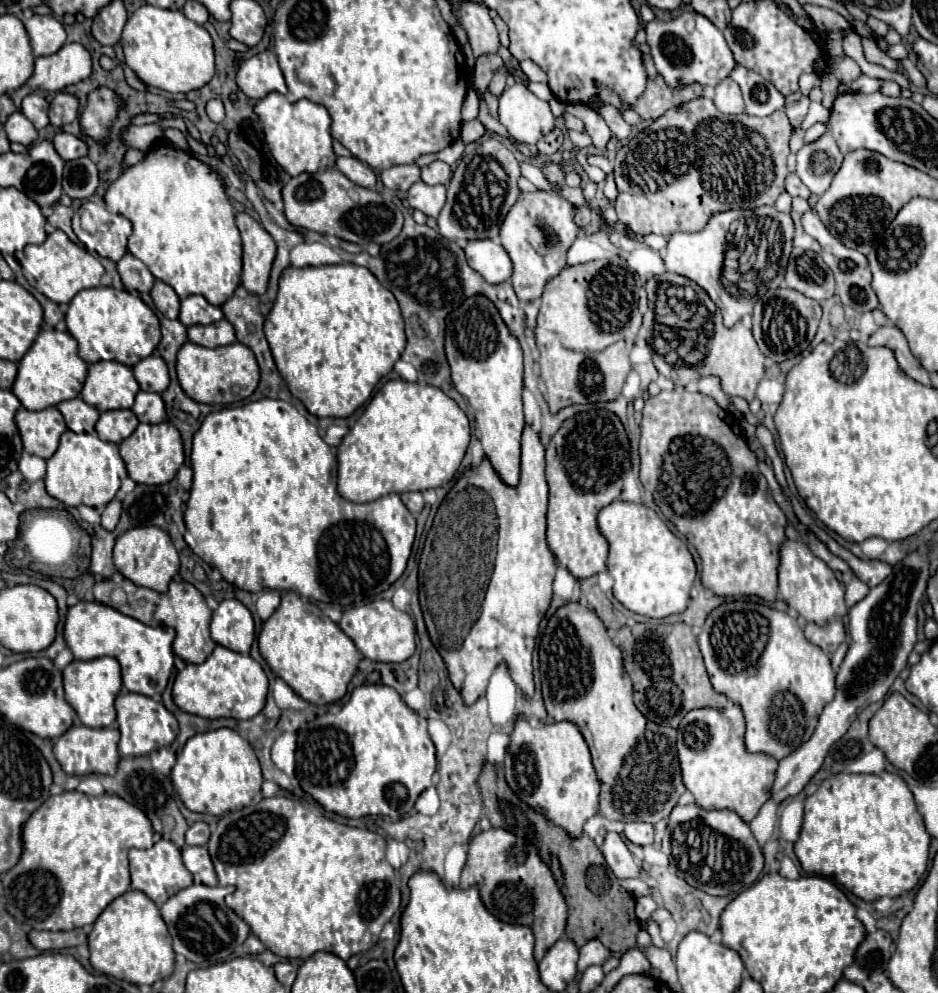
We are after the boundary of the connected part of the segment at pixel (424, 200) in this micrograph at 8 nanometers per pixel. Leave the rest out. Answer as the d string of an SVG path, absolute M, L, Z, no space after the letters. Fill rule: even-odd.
M420 180L408 190L406 200L408 200L410 208L422 210L426 216L436 218L440 214L440 208L444 206L444 200L446 200L446 186L442 186L442 184L430 186Z

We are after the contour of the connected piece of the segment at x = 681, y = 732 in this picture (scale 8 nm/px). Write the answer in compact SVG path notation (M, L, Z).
M728 704L728 708L696 708L690 710L684 720L678 726L678 758L682 768L682 778L686 788L694 794L696 804L708 810L720 810L720 808L732 808L744 822L750 822L762 804L770 798L772 782L776 776L778 762L770 754L758 752L752 754L744 746L744 714L738 704Z

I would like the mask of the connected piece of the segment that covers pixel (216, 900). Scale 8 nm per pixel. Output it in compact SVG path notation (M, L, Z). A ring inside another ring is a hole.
M192 884L178 894L174 894L162 908L162 920L168 926L168 932L174 942L174 952L182 954L186 960L198 966L212 966L232 958L234 950L242 946L242 942L250 934L250 926L238 918L238 914L226 906L224 898L230 894L232 886L204 886Z

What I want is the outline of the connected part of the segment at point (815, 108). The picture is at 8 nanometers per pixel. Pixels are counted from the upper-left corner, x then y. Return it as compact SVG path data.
M812 102L808 114L806 114L804 122L802 122L802 128L808 130L812 124L816 124L816 122L824 122L824 118L828 118L828 116L830 116L830 110L828 110L828 108L824 108L820 102Z

